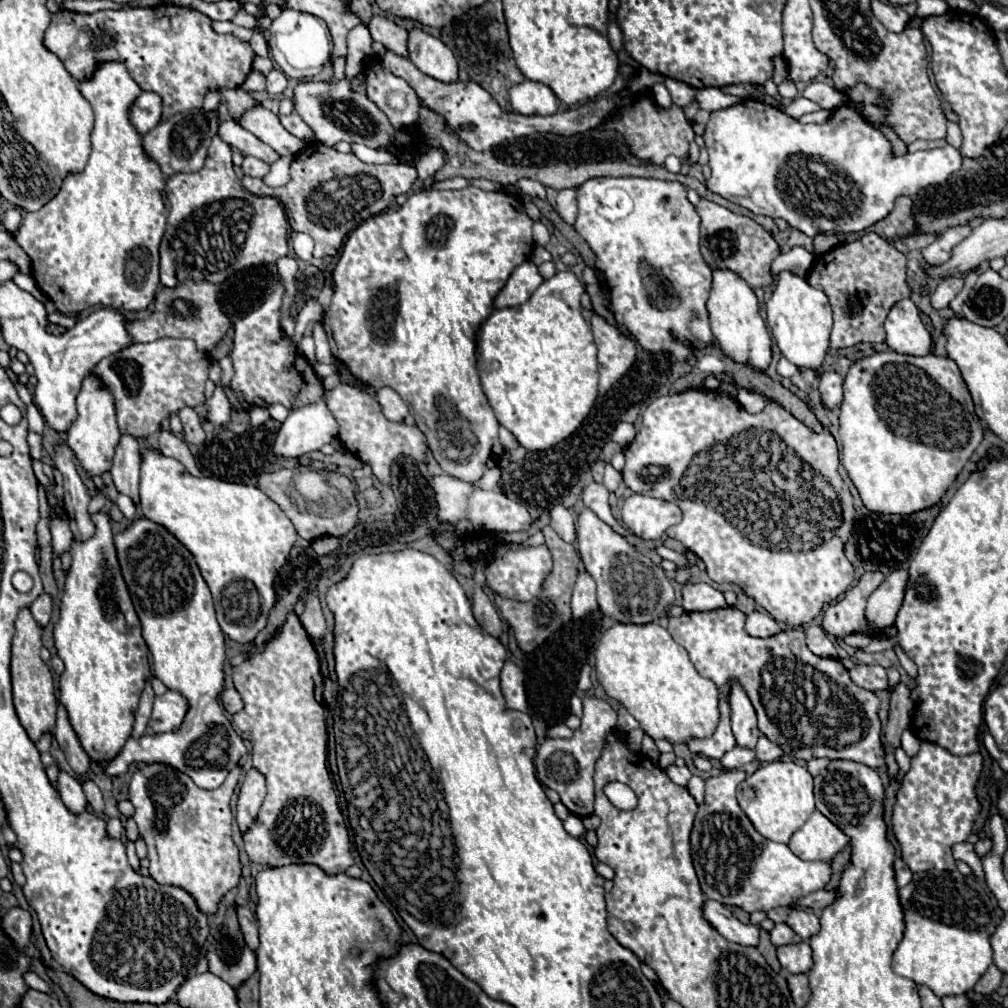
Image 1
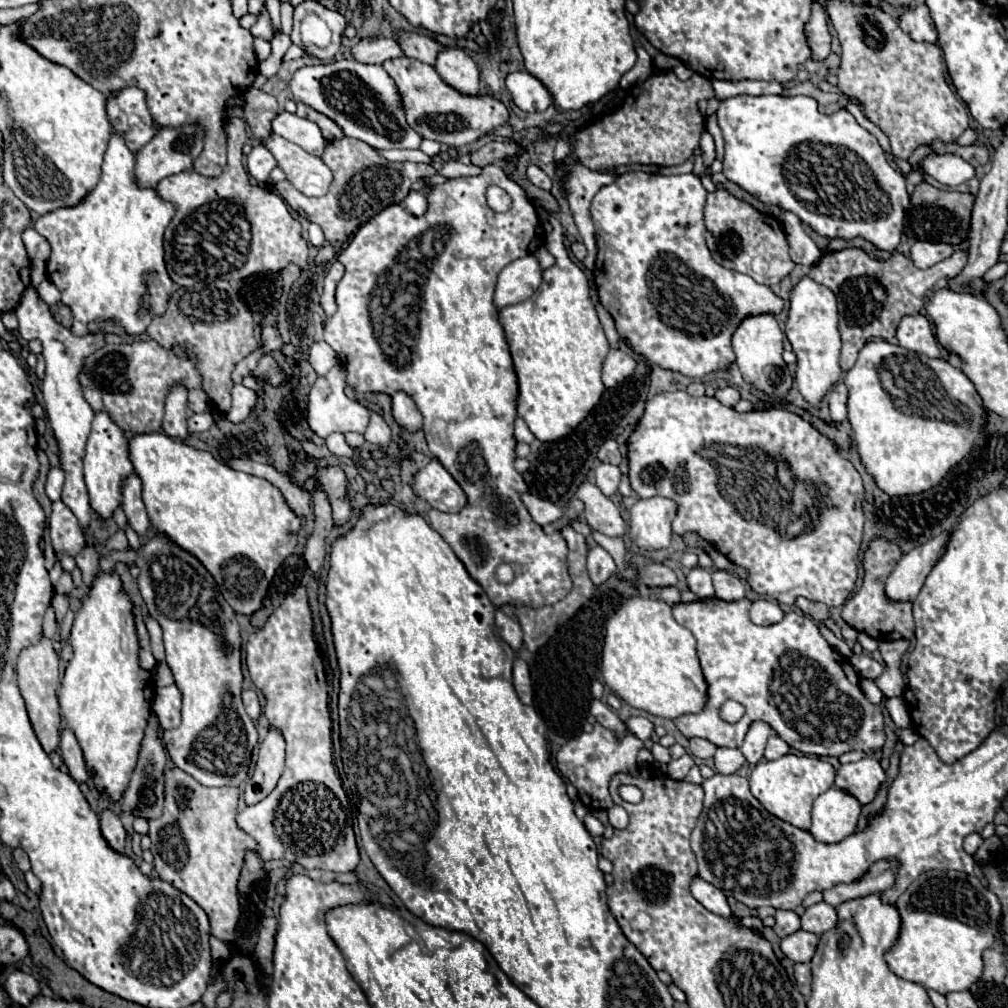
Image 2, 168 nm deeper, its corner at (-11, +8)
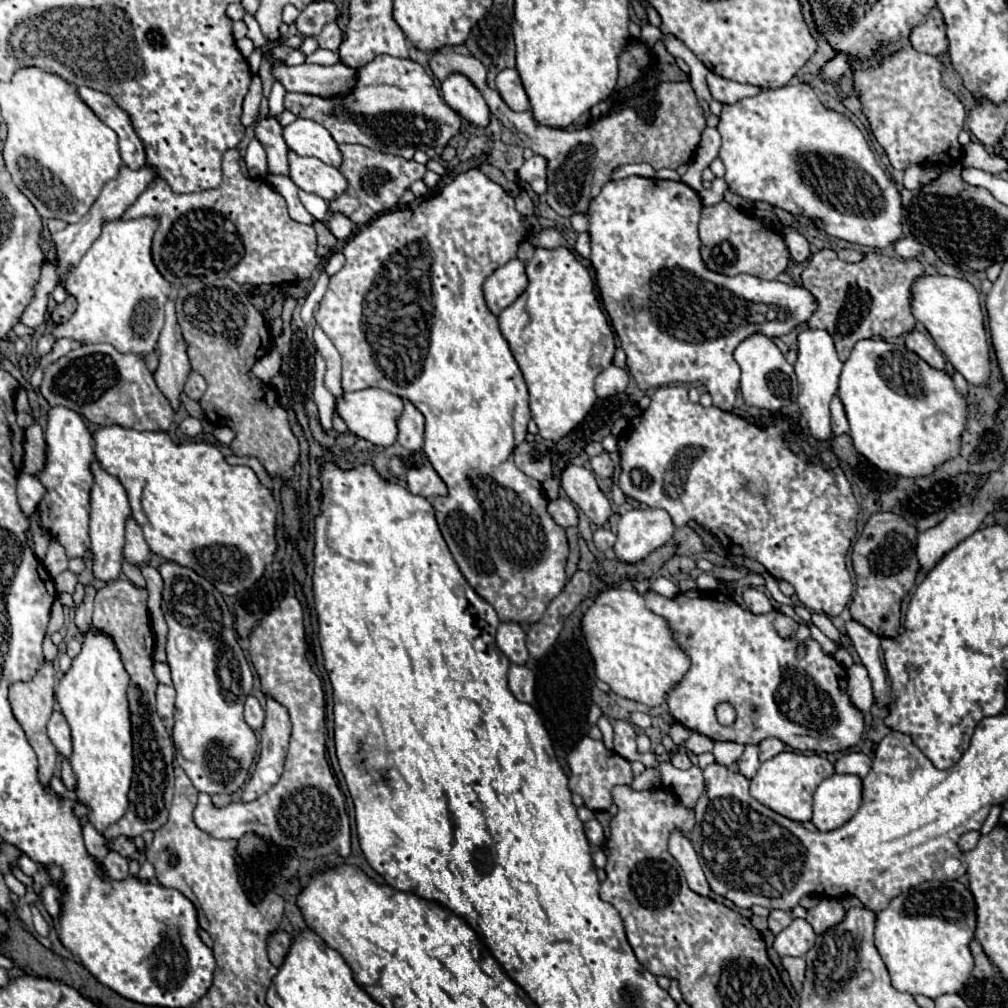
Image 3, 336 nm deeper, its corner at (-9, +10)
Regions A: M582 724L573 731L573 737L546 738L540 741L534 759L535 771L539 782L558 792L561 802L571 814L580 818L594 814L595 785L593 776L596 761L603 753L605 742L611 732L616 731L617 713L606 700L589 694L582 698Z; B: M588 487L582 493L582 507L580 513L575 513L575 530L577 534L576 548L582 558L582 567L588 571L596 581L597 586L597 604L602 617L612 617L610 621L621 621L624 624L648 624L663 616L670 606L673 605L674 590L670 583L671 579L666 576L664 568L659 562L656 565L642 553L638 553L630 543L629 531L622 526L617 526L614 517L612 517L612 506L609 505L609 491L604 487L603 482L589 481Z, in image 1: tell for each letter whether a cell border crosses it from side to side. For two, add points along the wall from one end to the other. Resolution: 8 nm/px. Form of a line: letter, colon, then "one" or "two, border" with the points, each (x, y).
A: one
B: two, border (582, 507), (589, 508), (618, 533), (627, 537)

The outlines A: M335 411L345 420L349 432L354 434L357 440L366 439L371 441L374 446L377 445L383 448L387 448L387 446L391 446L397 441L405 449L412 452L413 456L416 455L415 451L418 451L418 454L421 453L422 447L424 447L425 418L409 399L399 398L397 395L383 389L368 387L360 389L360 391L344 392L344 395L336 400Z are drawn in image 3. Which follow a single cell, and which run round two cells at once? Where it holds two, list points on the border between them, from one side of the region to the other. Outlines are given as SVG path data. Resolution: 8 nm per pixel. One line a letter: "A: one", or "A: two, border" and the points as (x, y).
A: two, border (402, 399), (402, 413), (396, 423), (396, 440)

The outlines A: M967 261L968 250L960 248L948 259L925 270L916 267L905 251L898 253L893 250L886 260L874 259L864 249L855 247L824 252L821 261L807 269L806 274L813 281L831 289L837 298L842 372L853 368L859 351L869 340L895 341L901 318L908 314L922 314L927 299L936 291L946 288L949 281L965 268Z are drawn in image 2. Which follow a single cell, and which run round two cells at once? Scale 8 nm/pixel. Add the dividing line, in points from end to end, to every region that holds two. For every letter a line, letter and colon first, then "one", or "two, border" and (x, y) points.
A: one

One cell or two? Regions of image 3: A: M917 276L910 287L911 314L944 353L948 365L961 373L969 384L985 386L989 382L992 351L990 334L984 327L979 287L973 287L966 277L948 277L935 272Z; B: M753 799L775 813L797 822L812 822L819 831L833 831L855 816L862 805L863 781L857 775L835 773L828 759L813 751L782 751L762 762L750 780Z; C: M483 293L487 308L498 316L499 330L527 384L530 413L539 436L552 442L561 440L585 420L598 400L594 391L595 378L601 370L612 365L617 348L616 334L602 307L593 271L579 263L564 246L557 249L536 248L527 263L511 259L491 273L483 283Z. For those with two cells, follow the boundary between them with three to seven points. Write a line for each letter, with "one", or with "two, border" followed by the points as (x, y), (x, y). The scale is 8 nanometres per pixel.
A: one
B: two, border (834, 773), (827, 776), (816, 787), (812, 795), (811, 821)
C: two, border (524, 264), (524, 273), (527, 280), (526, 286), (498, 316)

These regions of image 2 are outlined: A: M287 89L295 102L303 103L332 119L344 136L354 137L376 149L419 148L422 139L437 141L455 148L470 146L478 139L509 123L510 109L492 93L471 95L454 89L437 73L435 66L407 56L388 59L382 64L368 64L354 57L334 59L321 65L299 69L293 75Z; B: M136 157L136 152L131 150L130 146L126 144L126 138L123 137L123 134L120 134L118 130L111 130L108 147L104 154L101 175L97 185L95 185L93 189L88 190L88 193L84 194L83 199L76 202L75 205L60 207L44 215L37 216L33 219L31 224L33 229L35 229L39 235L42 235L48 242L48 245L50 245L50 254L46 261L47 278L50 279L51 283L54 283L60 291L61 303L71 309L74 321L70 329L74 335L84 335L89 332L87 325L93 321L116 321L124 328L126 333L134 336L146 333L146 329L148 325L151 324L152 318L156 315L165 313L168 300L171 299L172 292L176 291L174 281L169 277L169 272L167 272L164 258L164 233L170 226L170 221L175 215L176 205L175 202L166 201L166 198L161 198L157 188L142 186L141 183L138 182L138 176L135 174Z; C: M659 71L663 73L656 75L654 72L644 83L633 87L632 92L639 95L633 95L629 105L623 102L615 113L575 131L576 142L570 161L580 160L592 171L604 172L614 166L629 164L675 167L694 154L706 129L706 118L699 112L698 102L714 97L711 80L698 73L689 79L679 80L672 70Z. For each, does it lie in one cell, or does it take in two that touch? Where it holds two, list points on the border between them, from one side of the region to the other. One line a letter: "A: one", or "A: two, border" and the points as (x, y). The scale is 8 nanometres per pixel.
A: two, border (382, 64), (382, 68), (398, 88), (405, 110), (406, 122), (422, 138)
B: one
C: one

